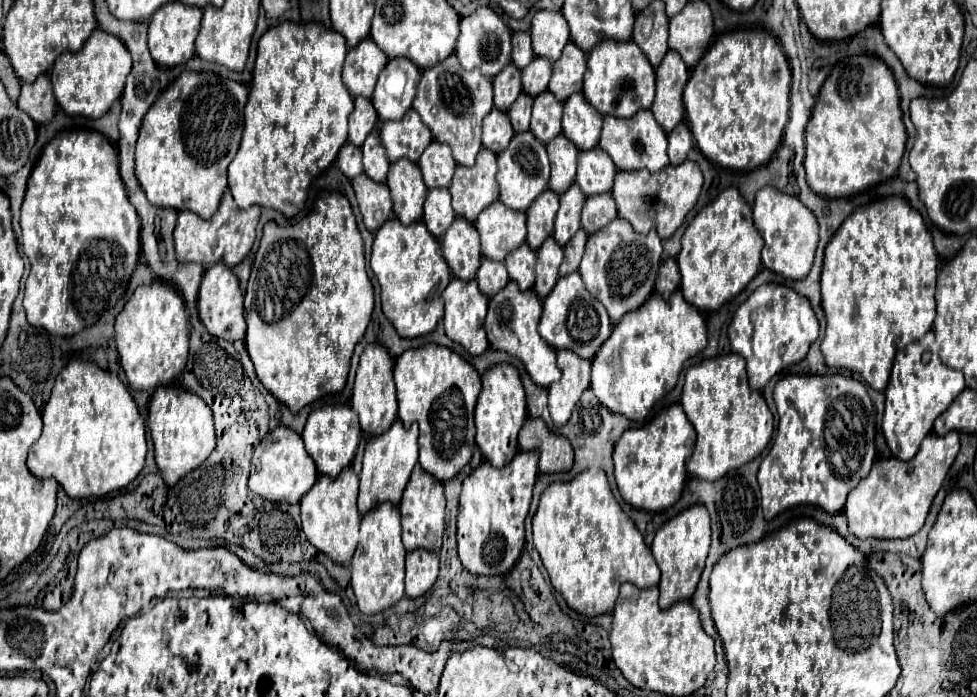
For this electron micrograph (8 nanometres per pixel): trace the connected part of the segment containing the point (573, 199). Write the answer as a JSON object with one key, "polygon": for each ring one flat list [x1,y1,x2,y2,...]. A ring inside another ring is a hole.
{"polygon":[[573,183,563,195,561,195,561,209,555,219,555,241,565,247,567,241,575,235,575,231,581,227,581,209,585,205,585,195,579,191,579,185]]}

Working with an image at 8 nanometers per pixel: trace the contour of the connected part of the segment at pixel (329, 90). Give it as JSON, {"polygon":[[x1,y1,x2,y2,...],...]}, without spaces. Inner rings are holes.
{"polygon":[[285,21,271,27,261,37,251,91,245,105,243,139,229,165,229,191,237,207,269,207,283,213,287,219,295,217,305,207,311,181,335,161,335,155,347,141,347,117,353,111,353,99,341,81,347,51,345,45,343,35,321,23,297,25]]}

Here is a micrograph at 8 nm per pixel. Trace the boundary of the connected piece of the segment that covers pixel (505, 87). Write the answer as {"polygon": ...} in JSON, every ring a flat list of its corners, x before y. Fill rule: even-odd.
{"polygon":[[509,63,499,75,493,77,493,91,495,107,499,111,507,111,521,93,521,71,513,63]]}

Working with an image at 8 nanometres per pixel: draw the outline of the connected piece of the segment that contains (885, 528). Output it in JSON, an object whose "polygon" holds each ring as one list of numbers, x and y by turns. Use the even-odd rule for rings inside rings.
{"polygon":[[951,431,943,437,927,435,923,439,919,453,911,461,887,459,877,461,863,483,855,487,845,503,843,513,849,519,849,531,859,537,875,537,875,539,907,539,915,535,931,509,933,497,943,485,943,479,959,453,959,433]]}

